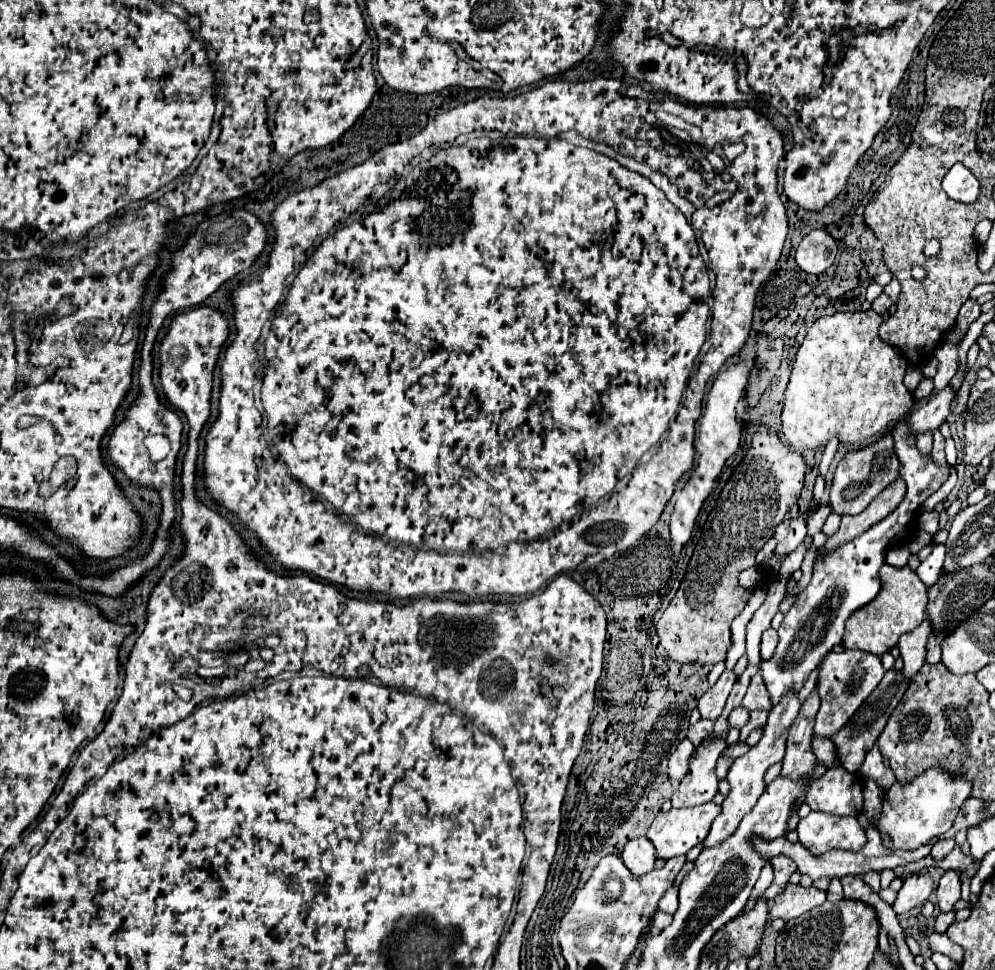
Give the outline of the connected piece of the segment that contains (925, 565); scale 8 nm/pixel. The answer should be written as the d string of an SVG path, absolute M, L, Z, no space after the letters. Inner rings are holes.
M936 544L934 550L932 550L932 554L926 560L922 560L922 564L918 566L916 574L920 576L920 580L926 586L936 584L938 576L942 574L942 560L944 560L944 556L946 556L946 546L944 544Z

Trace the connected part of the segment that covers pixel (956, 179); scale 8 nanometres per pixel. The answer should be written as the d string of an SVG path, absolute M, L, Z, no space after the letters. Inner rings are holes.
M954 164L942 180L944 192L958 202L974 202L978 198L978 180L976 176L962 164Z

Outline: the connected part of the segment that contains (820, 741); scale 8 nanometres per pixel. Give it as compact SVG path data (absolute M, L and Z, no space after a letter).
M814 736L812 738L812 750L818 756L818 760L826 764L826 768L838 766L838 752L836 752L836 744L832 740Z

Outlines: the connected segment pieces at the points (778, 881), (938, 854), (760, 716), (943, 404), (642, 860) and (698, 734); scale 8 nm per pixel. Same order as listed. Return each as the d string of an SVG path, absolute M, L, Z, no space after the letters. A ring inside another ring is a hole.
M776 856L770 862L774 866L774 882L772 882L772 886L768 886L768 890L764 892L764 896L772 902L774 896L784 888L784 884L788 884L790 874L796 872L796 864L790 858L786 858L786 856Z
M940 840L940 842L936 842L934 844L934 848L932 848L932 852L930 852L930 856L936 860L936 862L940 862L940 860L944 860L950 852L952 852L952 848L954 848L956 844L954 844L954 840Z
M754 710L754 712L750 714L750 722L744 726L744 728L746 728L746 738L748 738L750 730L754 730L754 728L758 728L758 726L764 726L766 718L768 718L768 712L764 712L764 710Z
M944 388L926 406L922 406L914 414L910 414L908 424L910 424L910 428L914 428L914 434L928 432L928 430L938 430L944 424L946 416L950 414L952 398L954 398L952 388Z
M642 836L642 838L630 840L624 846L622 860L630 868L632 874L642 876L642 874L646 874L646 872L650 872L654 868L656 852L654 852L654 846L650 844L650 840L646 836Z
M700 720L700 722L696 722L696 724L692 724L692 726L688 728L686 738L688 738L694 746L698 746L698 744L712 732L712 728L714 728L714 722L712 722L712 720Z

